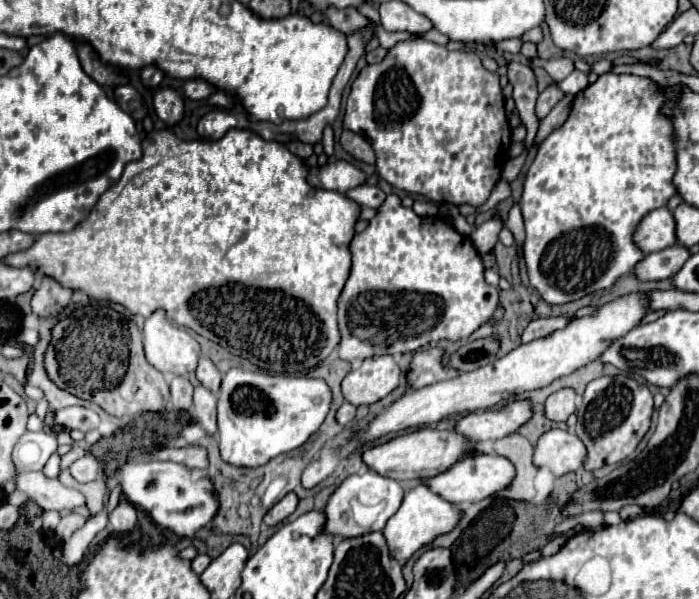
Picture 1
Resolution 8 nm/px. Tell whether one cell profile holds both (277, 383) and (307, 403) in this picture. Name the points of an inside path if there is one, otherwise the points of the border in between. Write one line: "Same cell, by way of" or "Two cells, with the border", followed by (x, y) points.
Same cell, by way of (290, 399)

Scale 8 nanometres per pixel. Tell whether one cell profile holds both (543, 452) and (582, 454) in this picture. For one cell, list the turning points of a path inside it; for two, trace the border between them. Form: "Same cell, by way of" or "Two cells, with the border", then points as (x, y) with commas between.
Same cell, by way of (563, 453)

